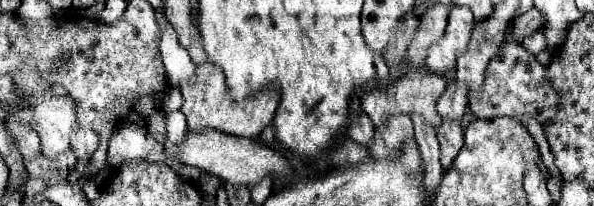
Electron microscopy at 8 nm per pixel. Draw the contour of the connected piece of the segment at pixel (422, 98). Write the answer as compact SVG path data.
M410 71L408 75L404 75L404 79L398 79L390 87L372 89L372 91L364 93L362 95L362 109L372 119L376 129L386 125L388 119L392 119L396 115L412 115L412 113L420 113L428 121L428 125L432 125L432 129L438 129L442 119L438 119L436 101L444 93L444 89L446 89L446 79L444 77L438 77L438 75L426 73L426 71Z

